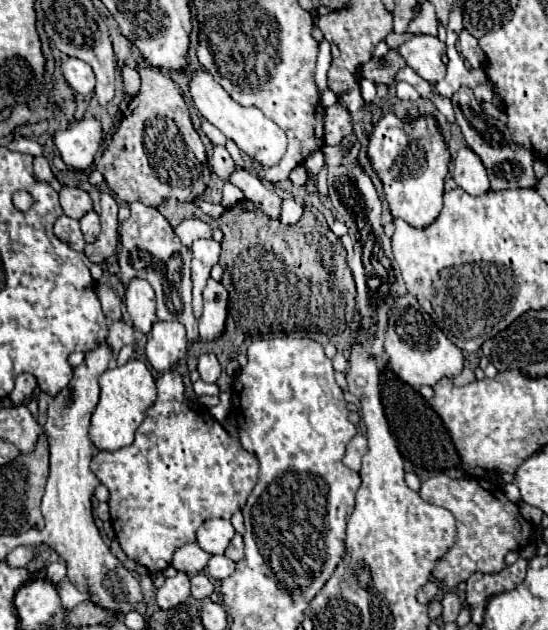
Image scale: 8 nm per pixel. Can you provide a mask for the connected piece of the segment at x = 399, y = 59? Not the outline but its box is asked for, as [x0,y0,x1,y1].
[373,50,407,84]

